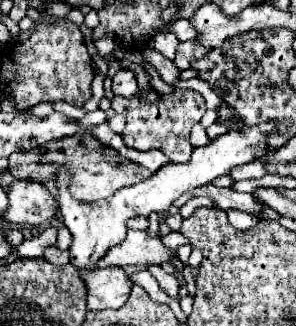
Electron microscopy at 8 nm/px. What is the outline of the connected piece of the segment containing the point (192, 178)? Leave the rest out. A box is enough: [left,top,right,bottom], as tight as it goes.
[56,123,274,271]

